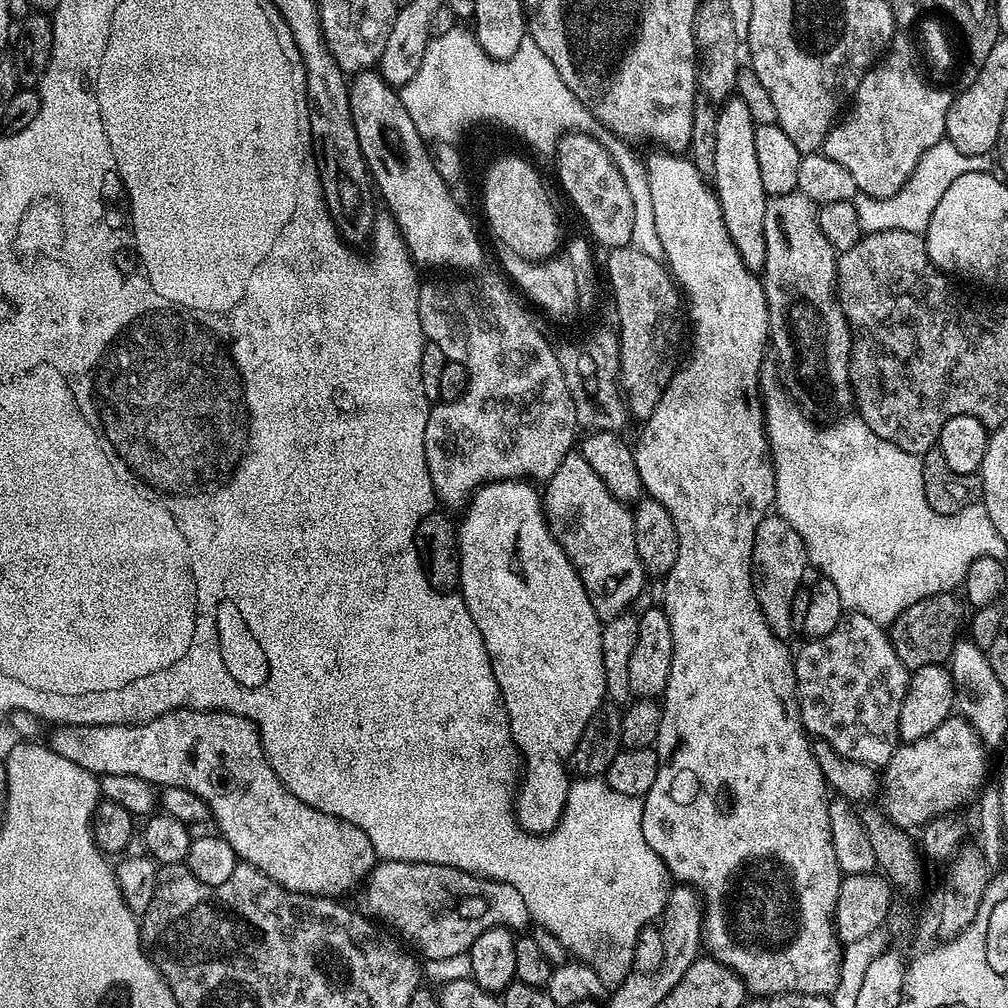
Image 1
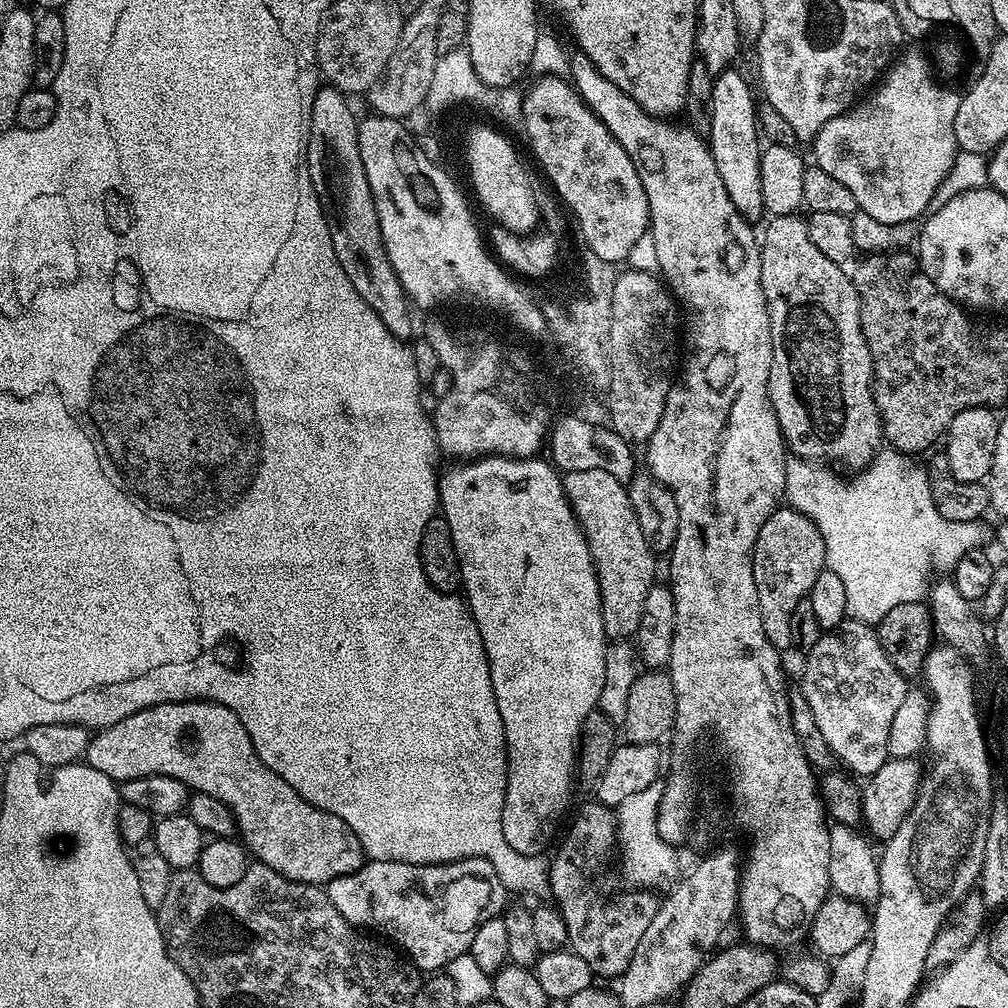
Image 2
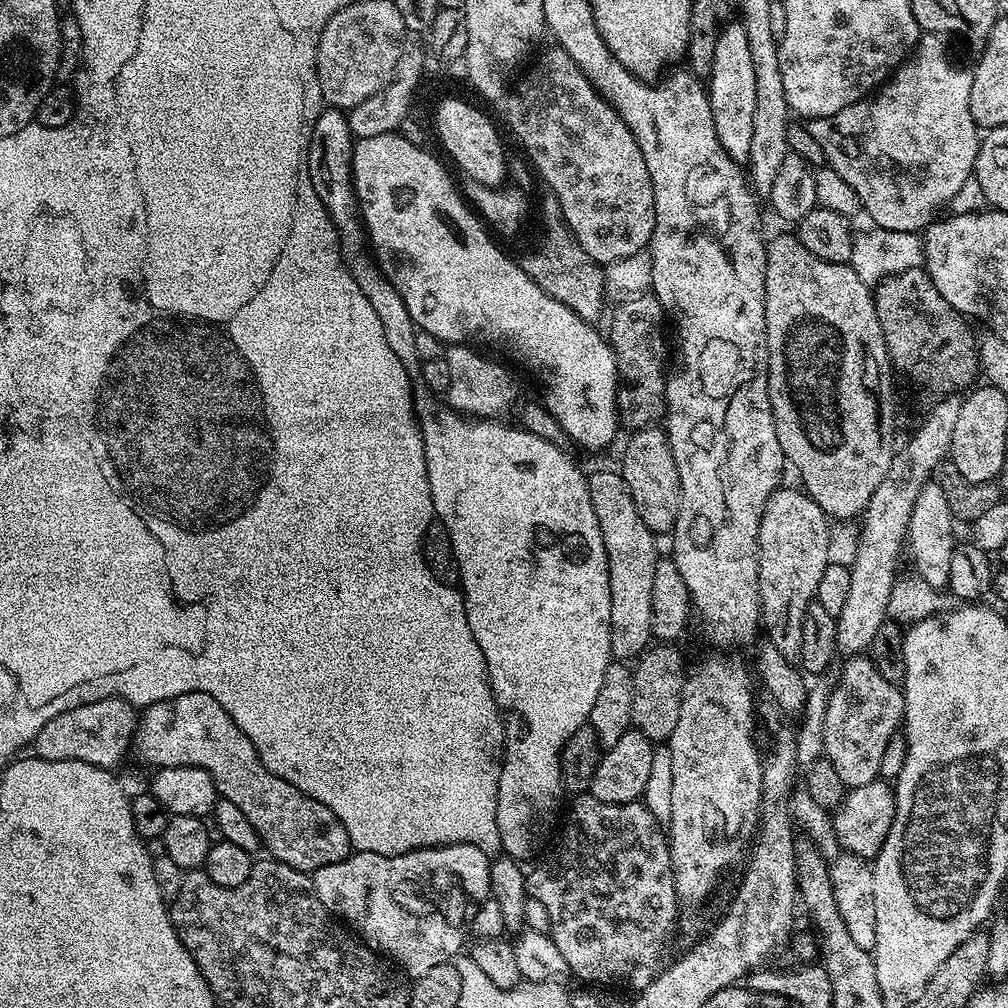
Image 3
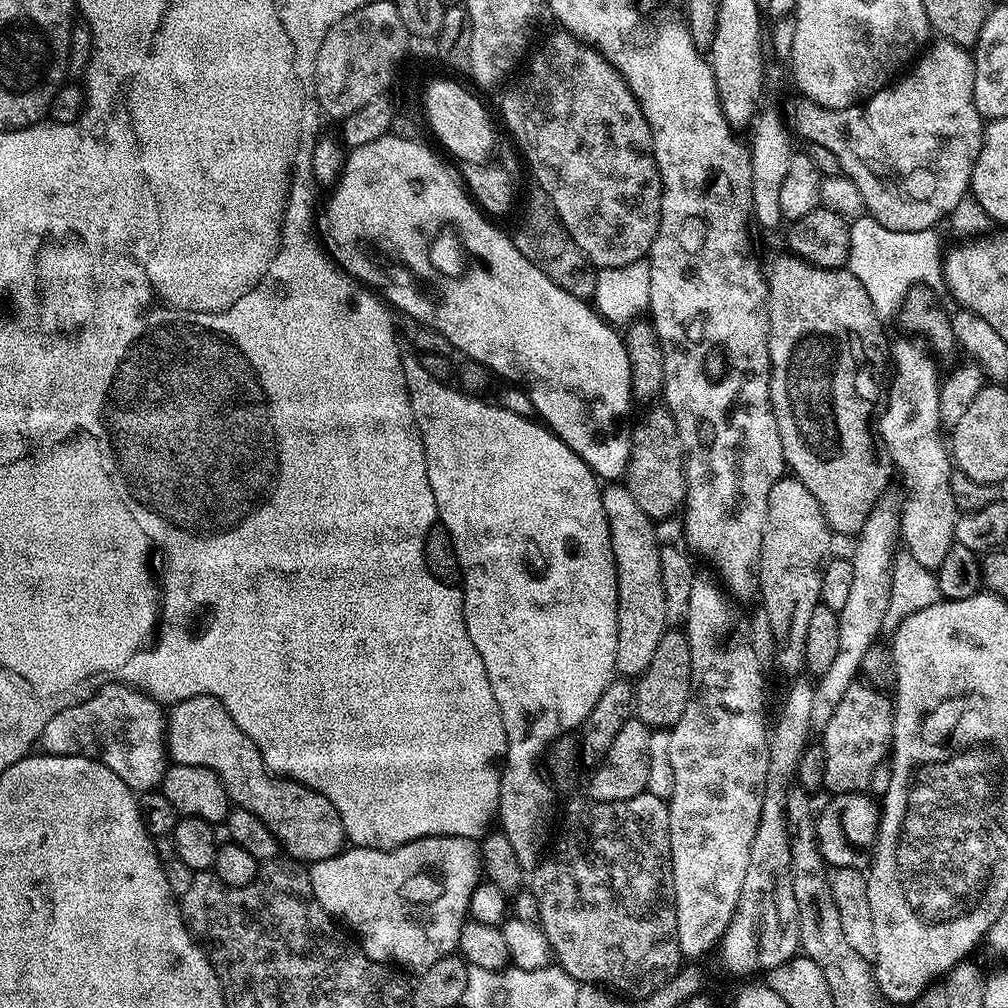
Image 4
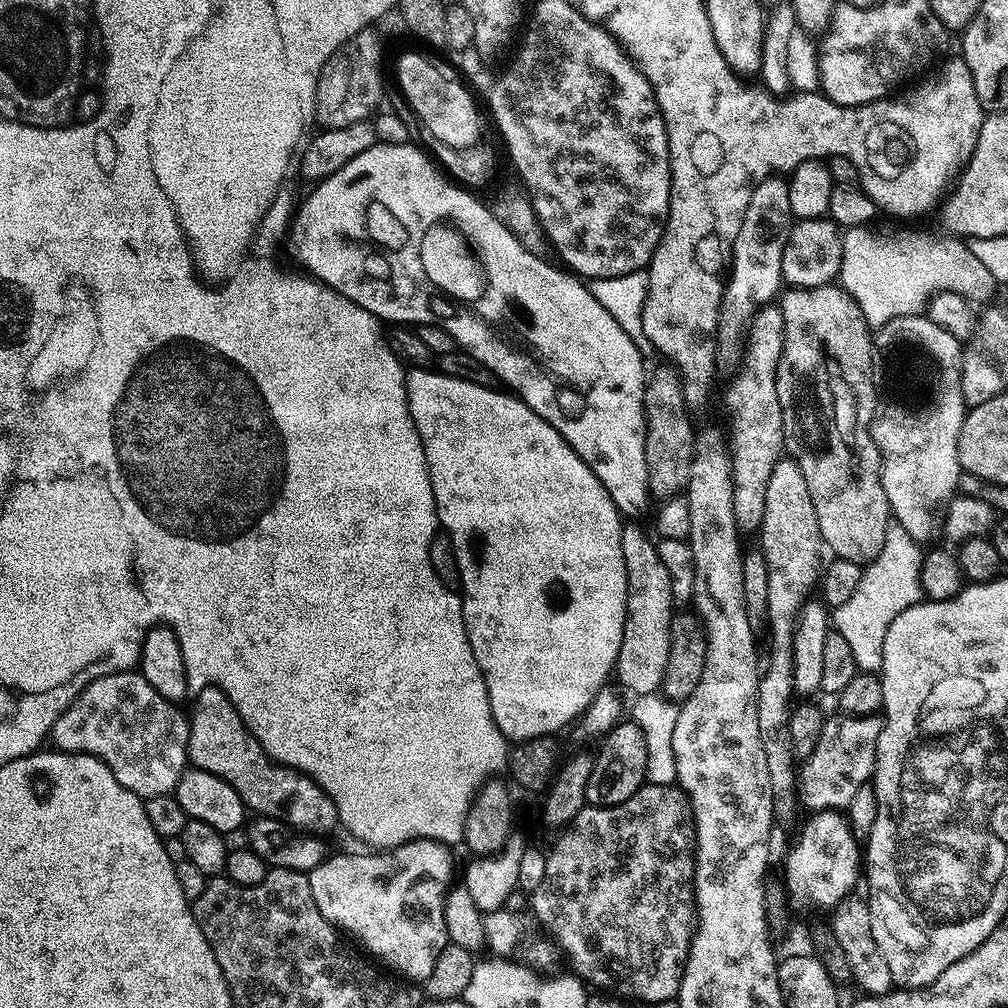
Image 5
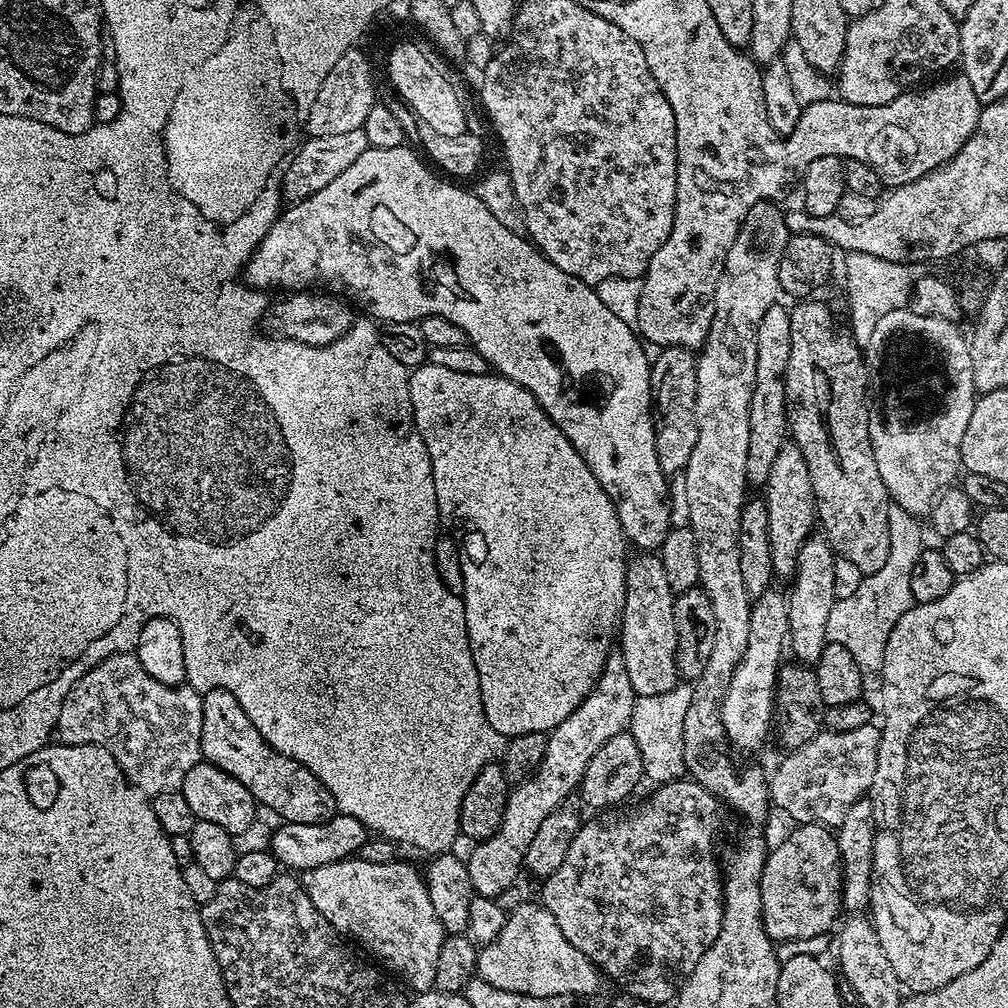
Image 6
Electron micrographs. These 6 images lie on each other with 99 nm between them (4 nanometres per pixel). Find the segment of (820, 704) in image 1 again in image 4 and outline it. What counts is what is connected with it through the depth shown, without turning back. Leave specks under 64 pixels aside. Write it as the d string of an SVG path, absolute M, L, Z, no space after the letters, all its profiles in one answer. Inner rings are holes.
M857 682L846 690L842 702L838 702L838 710L834 710L834 718L826 722L822 729L822 743L826 754L826 770L824 771L825 789L829 788L829 793L839 794L842 792L864 792L870 782L870 774L874 774L874 766L885 763L892 746L892 713L894 704L888 700L883 691L875 690L865 683Z

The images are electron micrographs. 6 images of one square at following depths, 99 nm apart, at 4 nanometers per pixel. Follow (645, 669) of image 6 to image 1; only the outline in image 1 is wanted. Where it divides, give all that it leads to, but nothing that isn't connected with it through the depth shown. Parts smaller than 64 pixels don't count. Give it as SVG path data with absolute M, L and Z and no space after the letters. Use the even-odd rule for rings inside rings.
M580 454L562 458L562 466L558 466L556 472L558 480L550 480L550 496L562 498L550 498L550 512L562 512L566 524L578 524L566 526L562 532L562 550L566 558L570 558L578 578L582 578L590 606L594 606L600 621L625 615L631 609L628 607L639 598L646 581L644 567L638 558L638 546L634 546L633 513L611 496L602 478Z

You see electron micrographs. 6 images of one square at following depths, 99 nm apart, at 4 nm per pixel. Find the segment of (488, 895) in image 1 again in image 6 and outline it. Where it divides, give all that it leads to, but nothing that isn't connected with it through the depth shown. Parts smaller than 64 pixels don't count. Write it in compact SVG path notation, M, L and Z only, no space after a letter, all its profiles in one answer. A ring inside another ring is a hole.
M353 858L311 868L309 872L303 873L302 883L318 914L322 914L322 918L326 918L326 922L330 922L330 926L334 926L337 932L345 937L353 936L366 951L373 952L389 973L392 971L394 975L401 976L413 988L413 993L433 991L438 950L442 950L446 933L442 922L438 922L438 914L434 914L428 886L419 867L416 869L414 865L407 864L403 858L385 864Z

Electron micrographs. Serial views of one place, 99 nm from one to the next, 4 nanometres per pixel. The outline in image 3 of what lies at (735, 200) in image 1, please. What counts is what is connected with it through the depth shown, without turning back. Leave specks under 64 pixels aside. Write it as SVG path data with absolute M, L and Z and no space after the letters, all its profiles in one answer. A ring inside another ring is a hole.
M725 23L714 46L714 66L706 80L714 130L722 150L731 160L747 161L750 154L750 134L754 134L754 61L750 59L750 42L746 42L743 23Z

